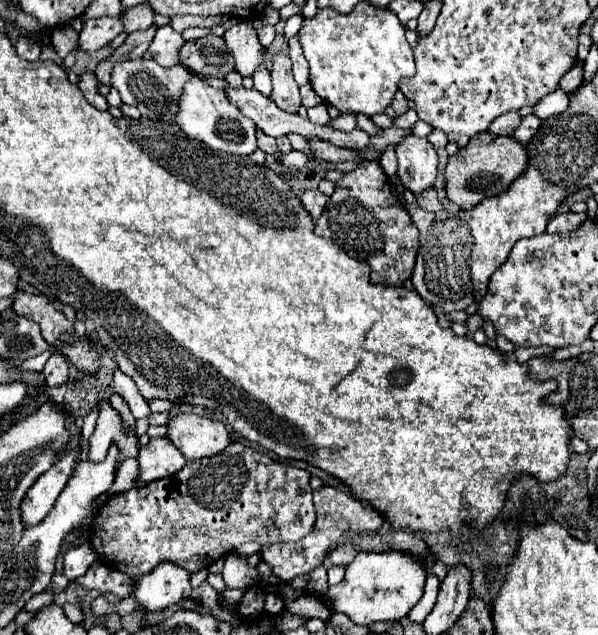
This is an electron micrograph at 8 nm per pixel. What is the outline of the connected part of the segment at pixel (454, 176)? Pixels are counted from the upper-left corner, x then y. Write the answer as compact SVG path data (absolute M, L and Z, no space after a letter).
M493 133L475 135L471 143L459 149L447 163L445 177L447 177L447 195L453 203L461 209L471 209L487 197L501 195L509 189L509 185L527 169L527 149L521 143L515 143L511 137L501 137Z

